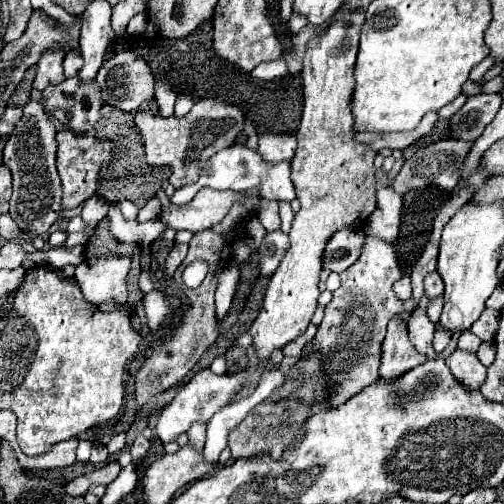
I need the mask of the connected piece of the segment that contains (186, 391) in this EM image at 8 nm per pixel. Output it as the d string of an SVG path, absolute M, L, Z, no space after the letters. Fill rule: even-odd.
M203 369L189 383L185 383L181 387L181 391L175 395L175 399L161 411L159 421L157 421L157 437L163 443L175 441L179 433L185 433L191 427L191 423L195 423L195 421L207 423L219 407L227 405L240 388L247 385L244 370L239 371L239 373L233 373L233 375L215 375L211 369Z

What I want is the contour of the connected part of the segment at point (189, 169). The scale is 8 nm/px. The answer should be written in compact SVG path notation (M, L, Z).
M203 97L191 107L185 117L163 117L161 111L153 113L151 109L137 111L135 125L145 141L145 157L151 159L151 165L171 167L169 183L175 189L181 189L189 183L195 183L207 159L217 151L229 147L243 131L243 111L235 105L219 101L217 97Z

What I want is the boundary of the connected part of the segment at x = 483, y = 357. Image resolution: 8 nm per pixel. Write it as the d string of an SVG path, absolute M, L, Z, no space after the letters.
M481 343L481 347L479 347L479 351L477 351L477 357L479 357L479 361L487 367L487 365L491 365L493 363L493 359L495 359L495 345L493 343Z

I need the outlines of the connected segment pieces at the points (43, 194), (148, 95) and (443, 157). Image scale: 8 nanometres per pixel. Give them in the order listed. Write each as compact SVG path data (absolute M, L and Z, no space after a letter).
M29 101L23 107L23 117L15 131L11 133L5 151L3 163L13 175L13 195L9 215L23 231L45 233L61 213L61 179L55 167L55 127L51 117L45 113L39 101Z
M129 51L109 57L101 65L95 81L101 87L103 103L121 111L137 111L153 99L151 69L141 57Z
M441 139L437 143L431 143L427 147L419 147L411 159L405 161L403 169L397 173L393 179L393 191L399 195L405 195L407 191L413 189L425 189L425 187L439 187L441 191L453 191L459 183L459 163L463 163L463 155L471 149L471 143L463 141L451 141L451 139Z

